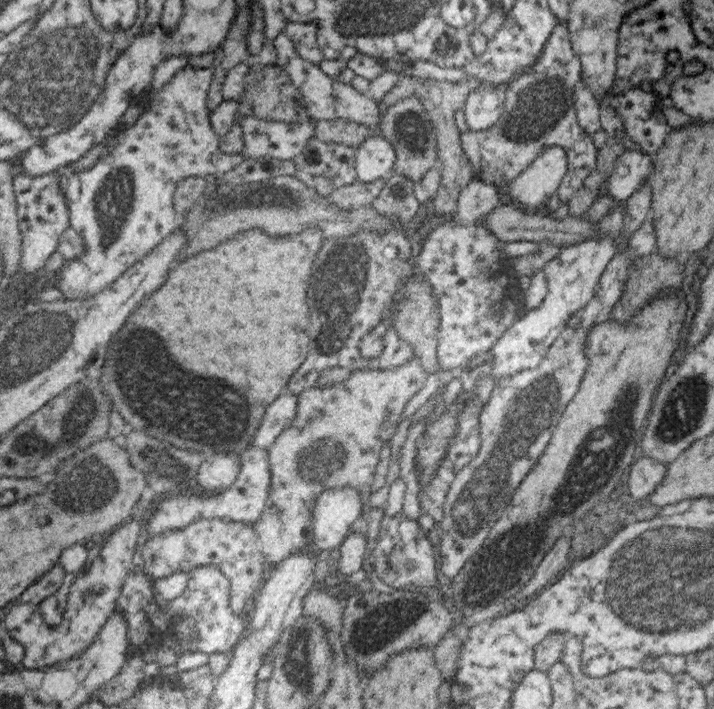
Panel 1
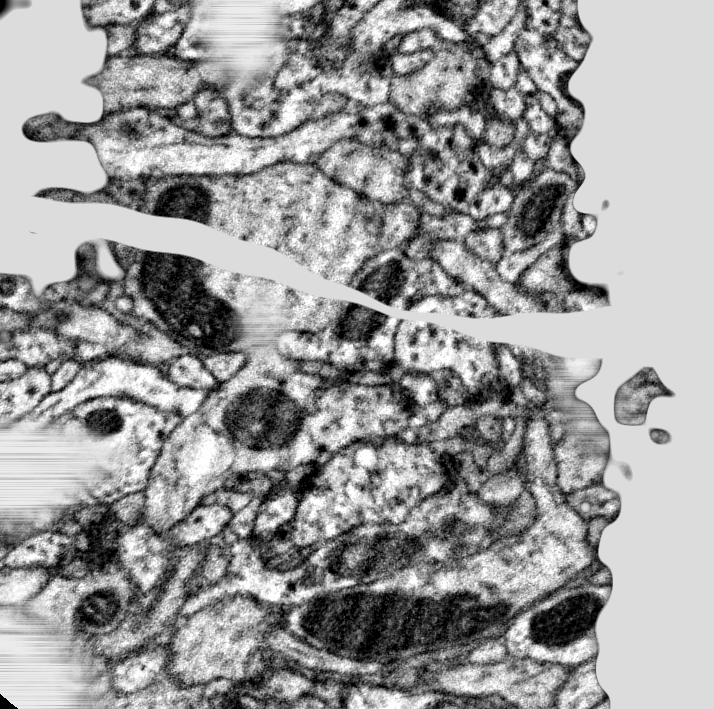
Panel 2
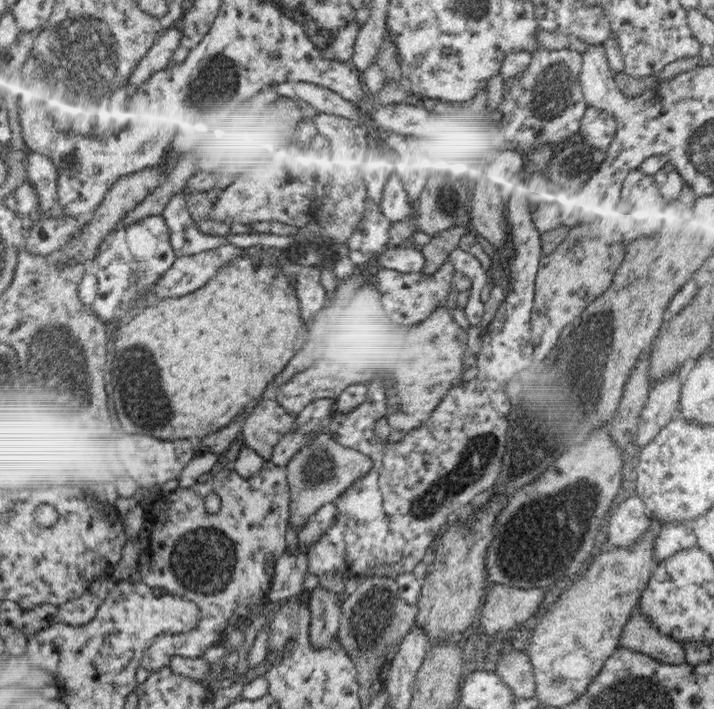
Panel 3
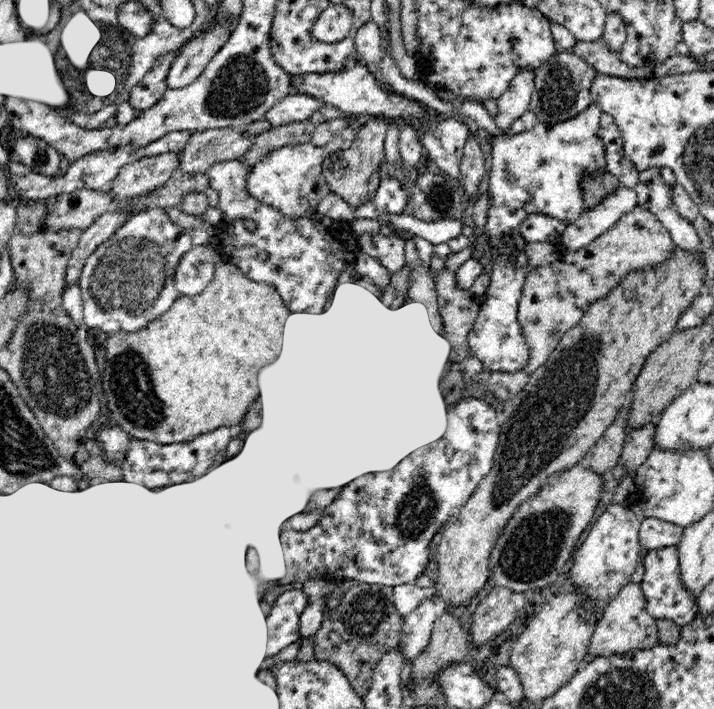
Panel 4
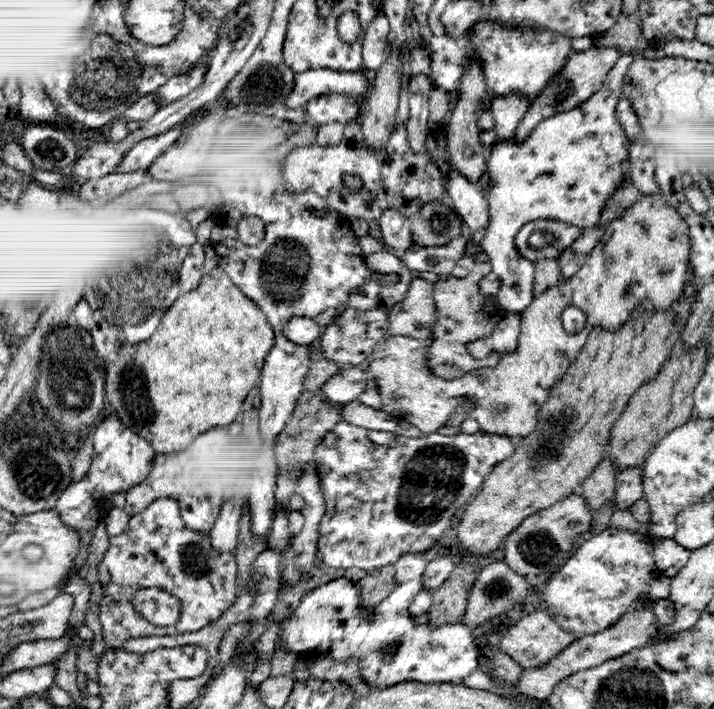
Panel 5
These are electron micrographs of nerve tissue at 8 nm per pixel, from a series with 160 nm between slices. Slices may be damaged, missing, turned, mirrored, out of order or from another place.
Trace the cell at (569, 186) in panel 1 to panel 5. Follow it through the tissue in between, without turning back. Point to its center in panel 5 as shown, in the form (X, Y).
(583, 78)

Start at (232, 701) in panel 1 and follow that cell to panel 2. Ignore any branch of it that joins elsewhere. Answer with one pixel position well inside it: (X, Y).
(8, 587)

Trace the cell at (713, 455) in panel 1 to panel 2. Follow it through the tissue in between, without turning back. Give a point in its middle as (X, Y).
(531, 689)

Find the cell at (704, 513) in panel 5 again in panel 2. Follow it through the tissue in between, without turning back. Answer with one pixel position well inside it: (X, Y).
(580, 623)

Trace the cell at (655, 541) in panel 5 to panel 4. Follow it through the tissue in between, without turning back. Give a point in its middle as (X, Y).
(662, 585)

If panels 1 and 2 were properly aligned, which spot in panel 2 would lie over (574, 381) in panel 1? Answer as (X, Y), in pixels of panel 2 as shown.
(507, 533)

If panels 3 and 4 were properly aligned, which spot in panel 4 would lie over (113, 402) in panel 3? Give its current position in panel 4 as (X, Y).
(111, 403)

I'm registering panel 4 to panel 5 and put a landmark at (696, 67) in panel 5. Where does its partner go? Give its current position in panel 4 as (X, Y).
(685, 79)

